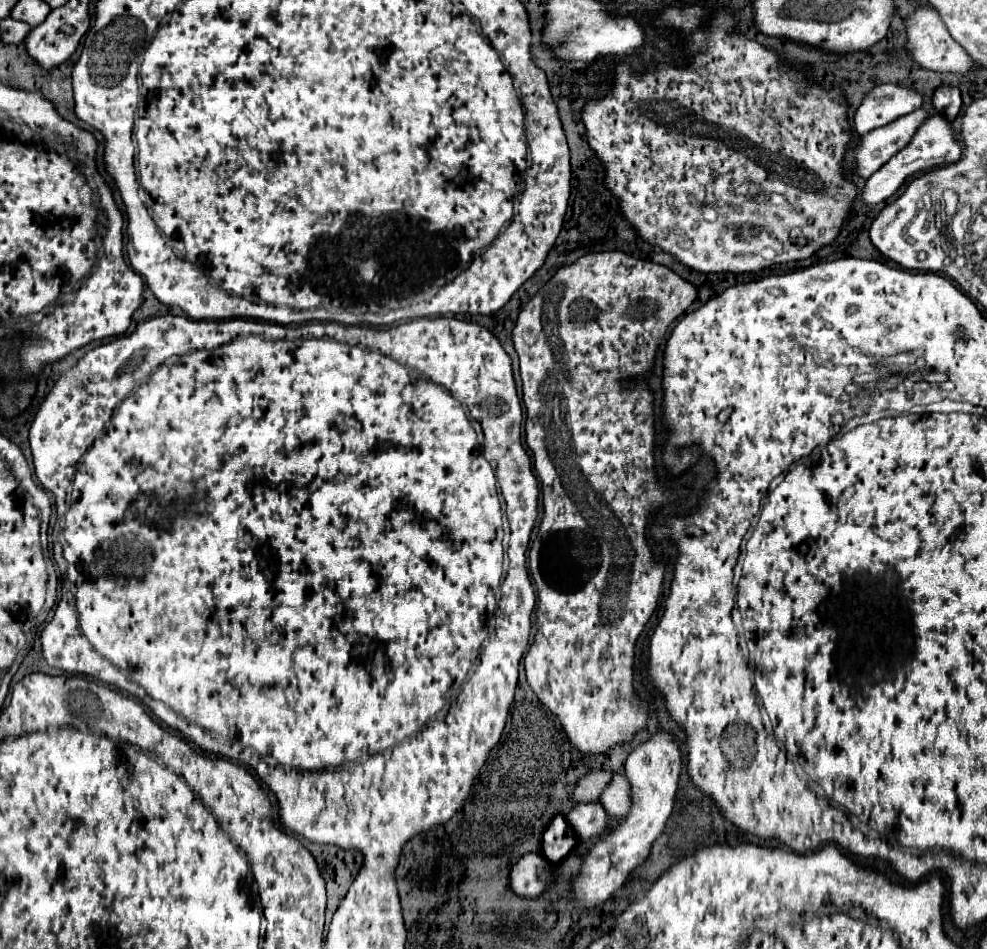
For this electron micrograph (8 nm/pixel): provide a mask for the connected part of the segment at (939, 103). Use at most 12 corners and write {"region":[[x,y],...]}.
{"region":[[939,86],[933,106],[949,120],[961,110],[961,90]]}

